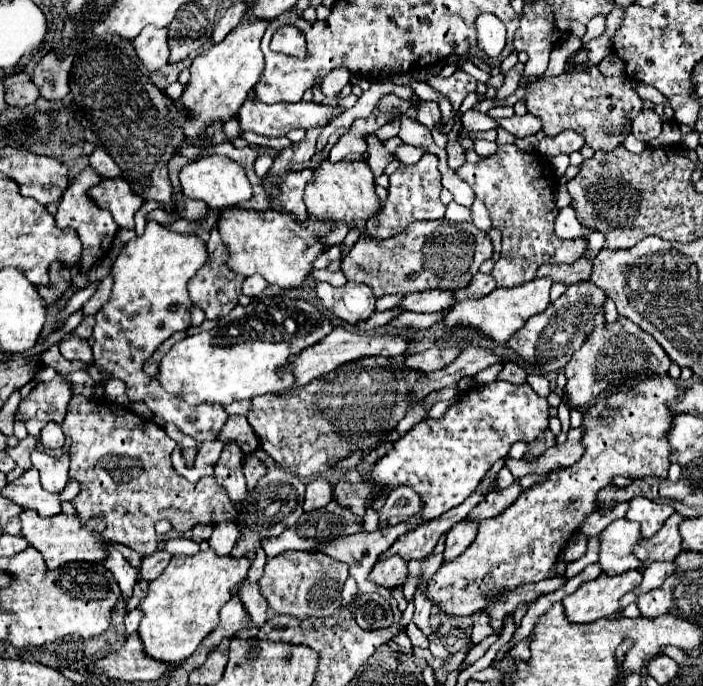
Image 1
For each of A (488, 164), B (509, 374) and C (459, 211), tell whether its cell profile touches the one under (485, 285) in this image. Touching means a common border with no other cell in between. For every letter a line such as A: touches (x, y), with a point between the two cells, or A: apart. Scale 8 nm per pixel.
A: touches (493, 279)
B: apart
C: apart

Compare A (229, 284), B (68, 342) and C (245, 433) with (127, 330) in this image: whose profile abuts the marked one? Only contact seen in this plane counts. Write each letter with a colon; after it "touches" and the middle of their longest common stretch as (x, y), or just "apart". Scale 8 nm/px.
A: touches (194, 274)
B: touches (92, 355)
C: touches (221, 426)

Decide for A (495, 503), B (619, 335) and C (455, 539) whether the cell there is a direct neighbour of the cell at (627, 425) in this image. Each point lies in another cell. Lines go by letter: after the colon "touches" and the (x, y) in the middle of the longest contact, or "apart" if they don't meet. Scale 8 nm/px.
A: touches (504, 509)
B: touches (650, 376)
C: touches (467, 546)

